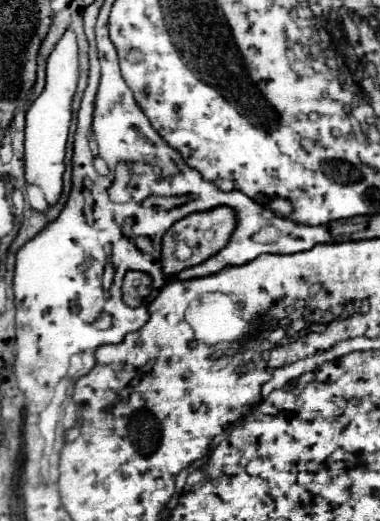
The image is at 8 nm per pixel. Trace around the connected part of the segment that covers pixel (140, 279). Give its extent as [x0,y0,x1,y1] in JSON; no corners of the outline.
[123,271,151,307]

